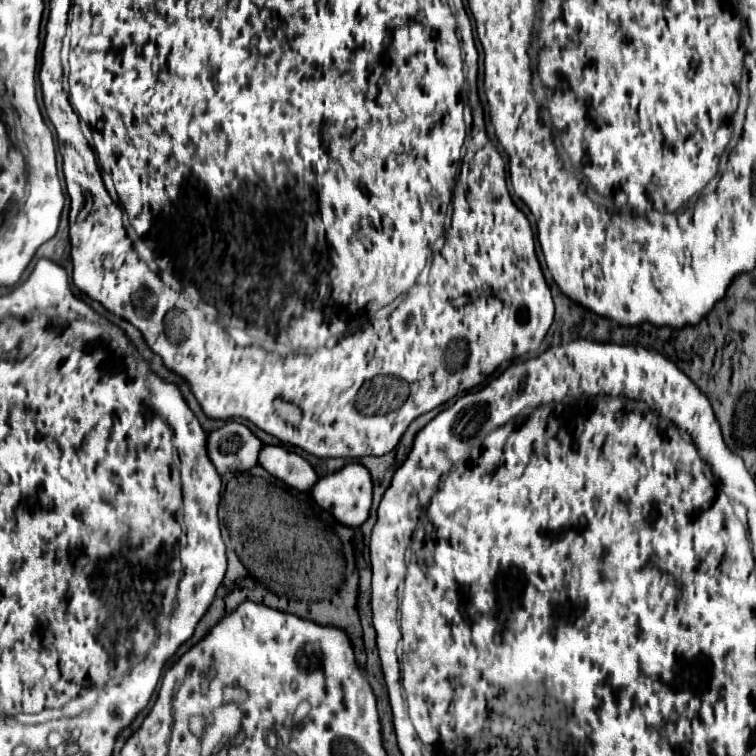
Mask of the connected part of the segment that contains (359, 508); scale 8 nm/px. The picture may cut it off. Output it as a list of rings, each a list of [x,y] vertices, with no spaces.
[[[348,464],[342,470],[320,478],[312,486],[310,496],[312,496],[312,500],[322,510],[330,512],[336,522],[340,522],[344,526],[350,526],[350,528],[358,528],[358,526],[362,526],[366,522],[368,510],[372,506],[372,480],[370,480],[370,472],[362,464]]]

